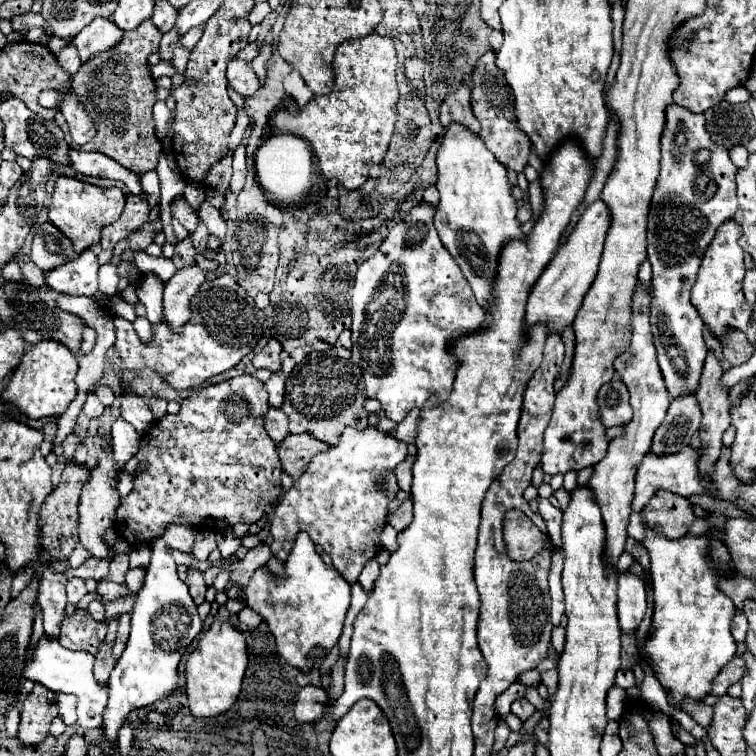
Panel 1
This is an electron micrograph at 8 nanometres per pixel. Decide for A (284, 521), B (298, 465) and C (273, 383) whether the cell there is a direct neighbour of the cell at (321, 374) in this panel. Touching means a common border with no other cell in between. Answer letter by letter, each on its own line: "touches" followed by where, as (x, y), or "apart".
A: touches (345, 428)
B: touches (311, 435)
C: touches (284, 393)

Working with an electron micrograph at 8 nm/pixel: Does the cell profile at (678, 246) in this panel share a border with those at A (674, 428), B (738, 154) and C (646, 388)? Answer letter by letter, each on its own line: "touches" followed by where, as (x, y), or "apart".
A: touches (682, 395)
B: touches (731, 160)
C: touches (655, 345)

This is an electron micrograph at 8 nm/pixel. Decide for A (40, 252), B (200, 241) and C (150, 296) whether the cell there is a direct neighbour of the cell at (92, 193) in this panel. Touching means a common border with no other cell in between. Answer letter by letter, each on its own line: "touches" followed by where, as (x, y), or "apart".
A: touches (65, 235)
B: apart
C: apart

